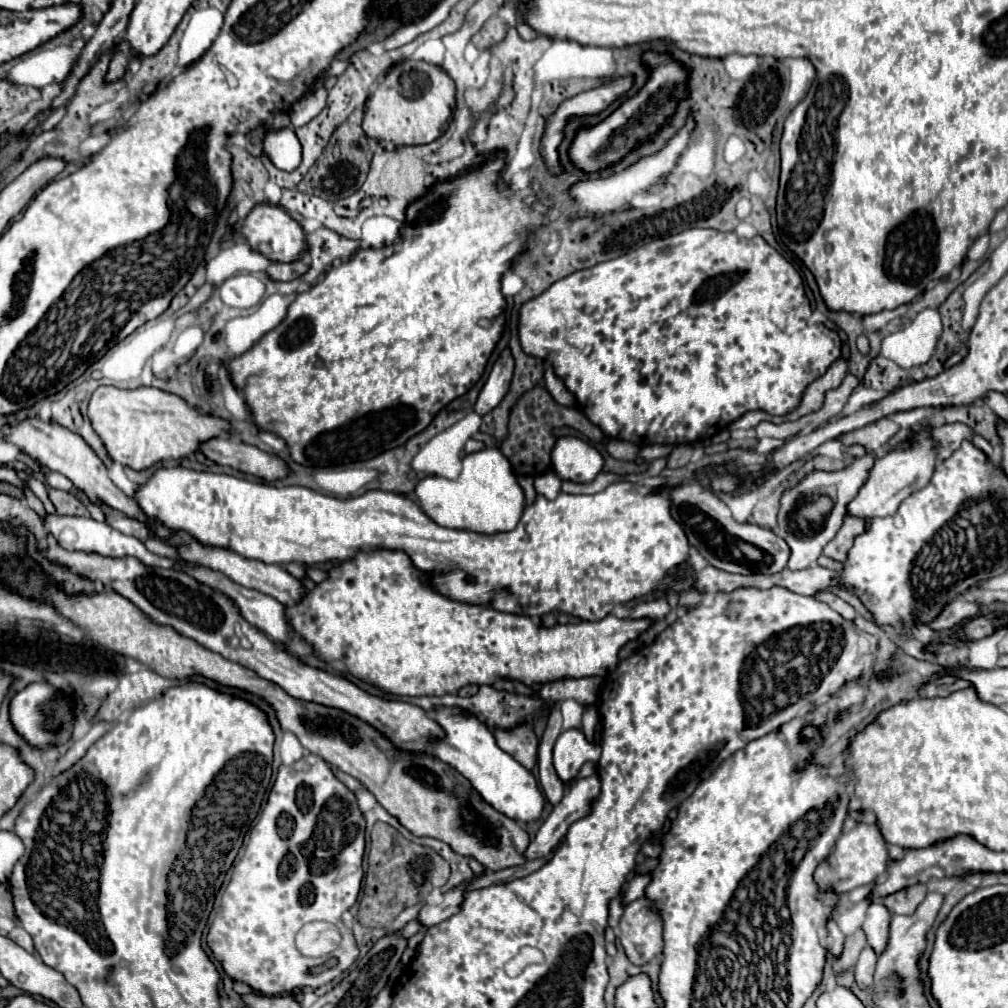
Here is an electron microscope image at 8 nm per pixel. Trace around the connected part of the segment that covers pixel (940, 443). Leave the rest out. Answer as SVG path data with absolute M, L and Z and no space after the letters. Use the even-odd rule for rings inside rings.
M943 424L939 428L931 428L929 434L935 440L935 450L939 460L949 458L961 446L963 440L973 438L971 428L965 428L965 424Z

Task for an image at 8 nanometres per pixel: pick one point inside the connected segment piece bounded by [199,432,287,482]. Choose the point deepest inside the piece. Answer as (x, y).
(226, 451)

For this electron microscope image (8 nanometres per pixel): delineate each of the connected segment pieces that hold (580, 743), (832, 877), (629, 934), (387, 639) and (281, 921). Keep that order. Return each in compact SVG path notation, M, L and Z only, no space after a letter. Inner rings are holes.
M581 728L563 730L553 748L553 764L563 782L573 780L585 762L599 760L599 756L601 748L587 742Z
M859 822L853 830L845 832L837 840L829 858L825 862L821 862L819 868L815 870L815 882L819 884L821 890L835 890L837 894L849 892L861 884L873 884L889 866L887 842L881 836L879 826L877 824L865 824L865 822ZM829 858L835 858L835 864Z
M639 898L627 904L619 920L619 932L621 946L635 966L643 966L661 956L661 920L649 908L649 900Z
M373 552L373 556L355 556L355 560L331 572L331 578L309 590L309 596L297 608L289 608L293 628L313 640L317 656L323 660L339 660L353 678L373 682L381 690L397 696L443 696L457 692L467 684L493 684L495 678L509 678L533 686L535 682L555 682L563 678L607 676L617 668L617 652L629 640L635 640L655 620L651 618L617 618L613 614L595 622L557 624L543 628L533 624L529 616L513 616L489 608L489 604L453 604L445 596L437 596L433 588L425 588L421 572L413 572L413 564L401 552Z
M307 754L303 756L301 760L297 760L295 764L289 764L289 766L281 766L279 768L279 774L277 774L277 780L269 792L269 798L267 798L267 806L263 808L261 812L261 818L259 822L253 826L251 830L251 836L249 836L249 844L245 848L245 854L241 858L241 862L233 868L233 874L231 874L231 880L223 892L223 898L221 898L221 910L219 914L215 916L211 928L209 928L209 934L207 934L207 944L209 948L213 950L215 958L223 964L223 970L227 976L231 976L233 980L241 980L245 984L249 984L255 992L261 992L261 994L267 994L267 996L277 996L277 994L285 994L285 992L291 992L295 988L305 988L305 986L311 986L311 988L319 988L327 982L331 982L333 978L337 978L341 972L345 972L353 962L355 958L359 956L359 950L357 950L357 944L353 940L353 934L349 928L343 926L341 922L341 914L345 910L349 910L355 902L357 902L357 894L361 890L361 878L363 878L363 868L361 868L361 862L363 862L363 850L365 850L365 818L357 806L357 798L355 794L343 784L337 780L337 776L333 774L333 768L329 762L325 762L321 756L315 756L315 754ZM313 920L325 920L325 922L331 922L339 928L341 932L341 944L327 956L321 956L321 958L307 958L303 954L299 954L299 950L295 948L295 934L307 924L307 922L313 922Z

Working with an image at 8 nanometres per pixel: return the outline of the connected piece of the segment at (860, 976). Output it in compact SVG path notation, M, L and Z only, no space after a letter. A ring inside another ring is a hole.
M865 946L855 966L855 982L859 984L859 988L869 988L873 984L875 964L877 964L877 954L873 952L873 948Z

